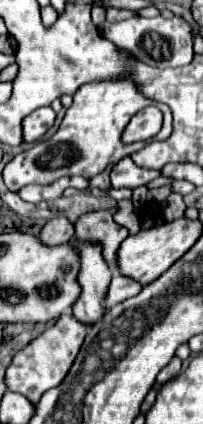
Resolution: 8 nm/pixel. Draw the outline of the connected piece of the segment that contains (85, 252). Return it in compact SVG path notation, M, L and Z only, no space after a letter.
M74 237L68 245L78 251L78 285L82 287L82 293L72 307L72 313L84 323L96 323L104 315L102 301L112 279L112 269L104 263L102 247L98 247L98 243L86 243Z

